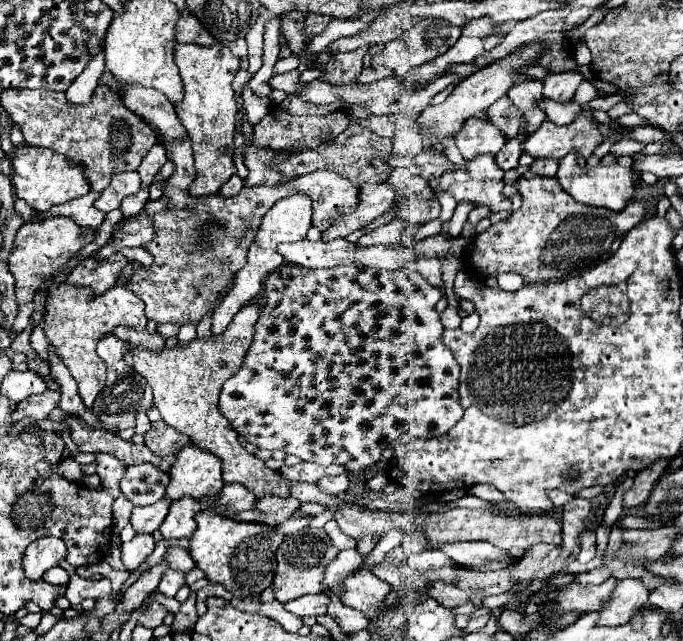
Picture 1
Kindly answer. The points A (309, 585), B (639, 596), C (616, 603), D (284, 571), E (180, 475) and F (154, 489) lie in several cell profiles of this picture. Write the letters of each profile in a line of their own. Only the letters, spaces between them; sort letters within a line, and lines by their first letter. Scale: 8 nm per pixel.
A D
B C
E
F

